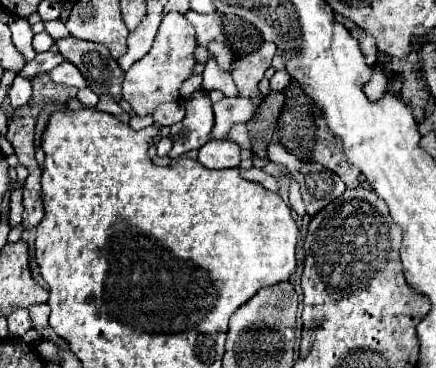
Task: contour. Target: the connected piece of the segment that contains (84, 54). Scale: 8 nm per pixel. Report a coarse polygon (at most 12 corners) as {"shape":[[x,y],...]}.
{"shape":[[76,37],[56,43],[96,95],[122,99],[124,71],[104,45]]}

